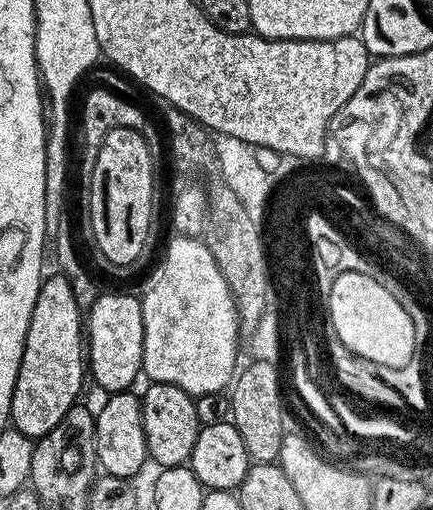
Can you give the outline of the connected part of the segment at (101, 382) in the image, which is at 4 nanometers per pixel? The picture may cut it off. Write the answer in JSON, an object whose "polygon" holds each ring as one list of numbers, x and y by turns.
{"polygon":[[103,292,95,301,95,305,88,310,88,373,94,376,94,381,100,388,106,389,107,394,120,393,131,388,137,377,142,373,142,356,144,355,144,315,142,314,142,302,137,296,130,293,107,293]]}

